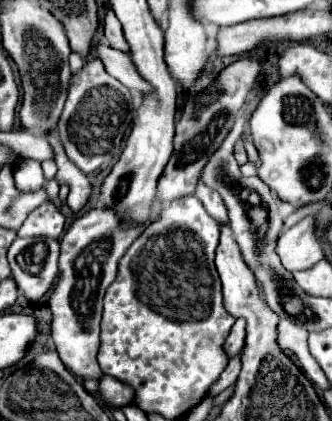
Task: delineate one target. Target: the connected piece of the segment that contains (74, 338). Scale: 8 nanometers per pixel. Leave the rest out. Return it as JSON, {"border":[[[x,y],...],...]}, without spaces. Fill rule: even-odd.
{"border":[[[154,200],[150,208],[150,216],[144,222],[134,222],[114,208],[96,206],[84,212],[80,218],[72,222],[68,232],[62,236],[62,254],[60,254],[60,274],[50,292],[50,334],[56,344],[60,360],[80,378],[102,376],[100,366],[96,362],[96,354],[100,350],[100,316],[102,316],[102,298],[106,288],[116,278],[116,268],[124,252],[130,244],[152,224],[158,220],[162,212],[162,202]]]}

